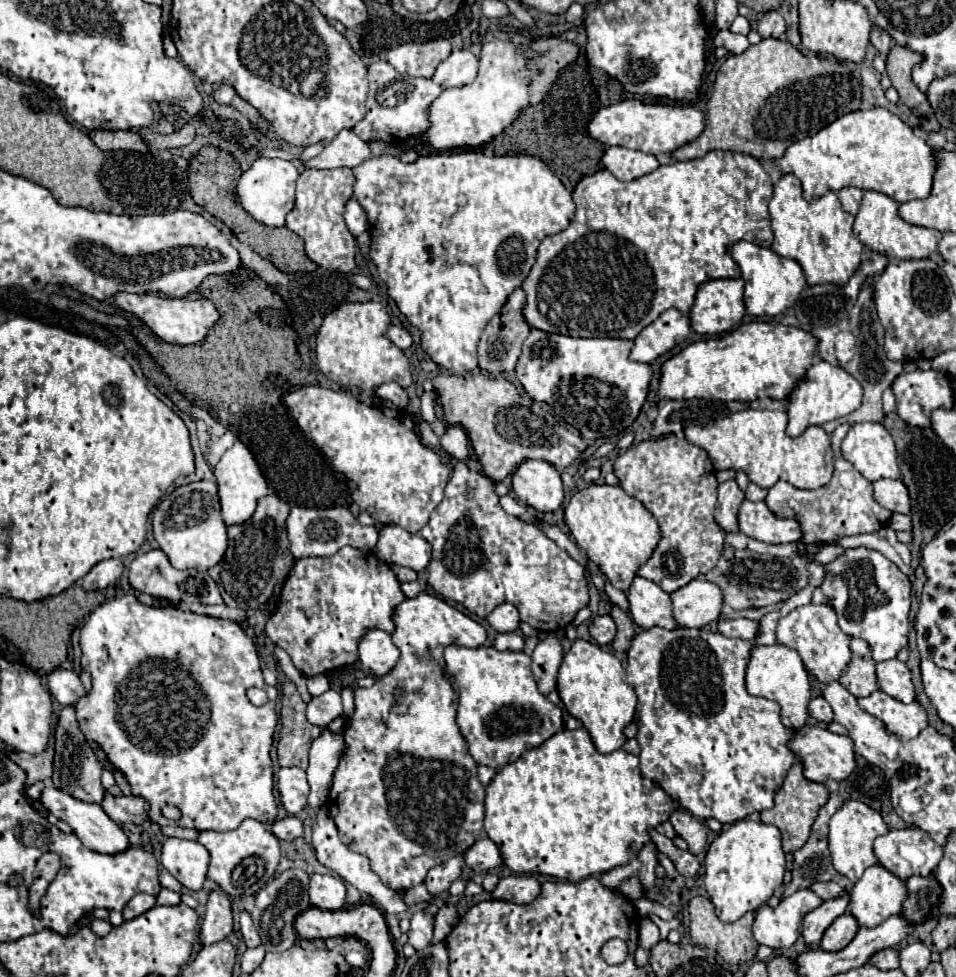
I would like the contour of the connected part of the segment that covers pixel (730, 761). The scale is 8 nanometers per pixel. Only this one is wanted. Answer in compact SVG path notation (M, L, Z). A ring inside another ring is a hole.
M810 564L808 566L810 570L810 584L798 592L796 596L792 596L790 600L784 602L784 612L782 610L776 610L776 612L770 612L766 614L762 620L760 620L760 628L758 628L758 636L754 640L738 640L738 638L728 638L728 636L722 636L718 632L706 632L706 630L700 630L700 628L676 628L676 630L664 630L664 628L650 628L650 630L644 630L640 632L638 636L634 636L628 652L626 652L626 684L634 688L636 696L638 696L638 704L636 704L636 710L640 712L640 724L638 724L638 734L636 734L636 740L640 745L639 754L639 768L642 770L642 776L644 778L650 778L650 780L656 780L662 790L672 796L674 800L678 800L678 804L686 810L690 810L696 818L700 820L708 820L708 818L716 818L718 822L722 824L732 824L736 820L742 820L746 816L750 816L752 812L762 812L766 808L772 808L774 806L774 794L778 792L778 788L782 786L784 778L786 778L786 772L792 768L794 764L794 752L788 748L788 728L782 724L782 718L780 718L780 708L776 702L772 700L762 700L762 698L756 698L756 696L750 696L746 692L746 684L744 684L744 674L746 674L746 666L750 662L750 654L752 654L752 648L756 646L766 646L766 644L776 644L776 634L774 634L774 628L776 628L776 622L778 618L784 614L788 614L790 610L802 606L802 604L808 604L812 600L812 592L816 586L822 584L822 576L826 576L826 570L824 570L824 564Z

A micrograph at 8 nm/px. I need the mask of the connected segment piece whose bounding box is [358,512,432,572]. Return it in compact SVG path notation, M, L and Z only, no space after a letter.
M360 512L358 520L362 524L374 526L380 532L378 544L372 550L374 556L386 564L398 564L404 568L412 568L414 572L422 572L430 564L432 548L420 534L410 534L400 526L382 524L374 520L368 512Z

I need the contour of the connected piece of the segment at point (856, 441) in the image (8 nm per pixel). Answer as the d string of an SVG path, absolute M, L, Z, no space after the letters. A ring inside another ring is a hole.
M878 422L854 424L842 442L842 454L870 482L900 478L894 440Z

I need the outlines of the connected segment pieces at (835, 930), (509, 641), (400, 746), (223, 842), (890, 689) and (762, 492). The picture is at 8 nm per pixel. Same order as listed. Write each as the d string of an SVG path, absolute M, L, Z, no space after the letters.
M850 912L838 916L832 926L824 932L822 940L820 940L820 948L828 950L828 952L838 952L842 948L846 948L850 944L850 940L856 936L858 932L858 920L854 920L854 916L850 916Z
M508 632L508 634L498 634L494 640L496 650L524 650L524 636L520 632Z
M422 592L416 598L406 598L394 612L394 624L396 630L392 634L394 644L400 650L400 660L396 662L396 666L382 678L378 678L370 688L356 688L354 690L354 698L356 698L356 712L354 716L350 716L346 720L346 728L344 728L344 740L346 740L346 752L340 758L340 764L334 772L334 780L332 780L332 788L330 788L330 800L328 800L328 810L338 826L340 838L342 842L354 850L360 852L364 856L368 856L370 860L370 868L380 876L380 880L392 888L394 892L400 890L408 890L420 882L424 882L426 874L430 868L446 862L452 856L464 854L464 850L468 850L480 836L482 836L482 824L484 824L484 786L478 780L476 774L476 760L470 756L468 748L466 748L466 740L460 734L460 728L456 724L456 692L454 692L454 682L450 678L450 674L446 672L444 660L442 660L442 652L446 646L450 644L458 644L458 646L466 646L466 648L480 648L486 644L486 628L478 622L474 622L472 618L468 618L466 614L462 614L460 610L456 610L454 606L446 604L442 598L436 598L432 594Z
M246 818L236 830L230 832L200 832L198 842L210 852L208 878L216 882L230 896L256 894L274 876L280 860L280 840L270 832L270 828L254 818Z
M898 658L884 660L876 664L876 676L880 680L880 690L888 696L900 700L900 702L914 702L916 692L912 684L912 674L906 662L900 662Z
M748 484L748 488L746 488L746 498L748 500L752 500L752 502L758 502L758 500L764 500L766 498L766 494L768 494L768 490L766 488L762 488L762 486L758 486L758 484Z

